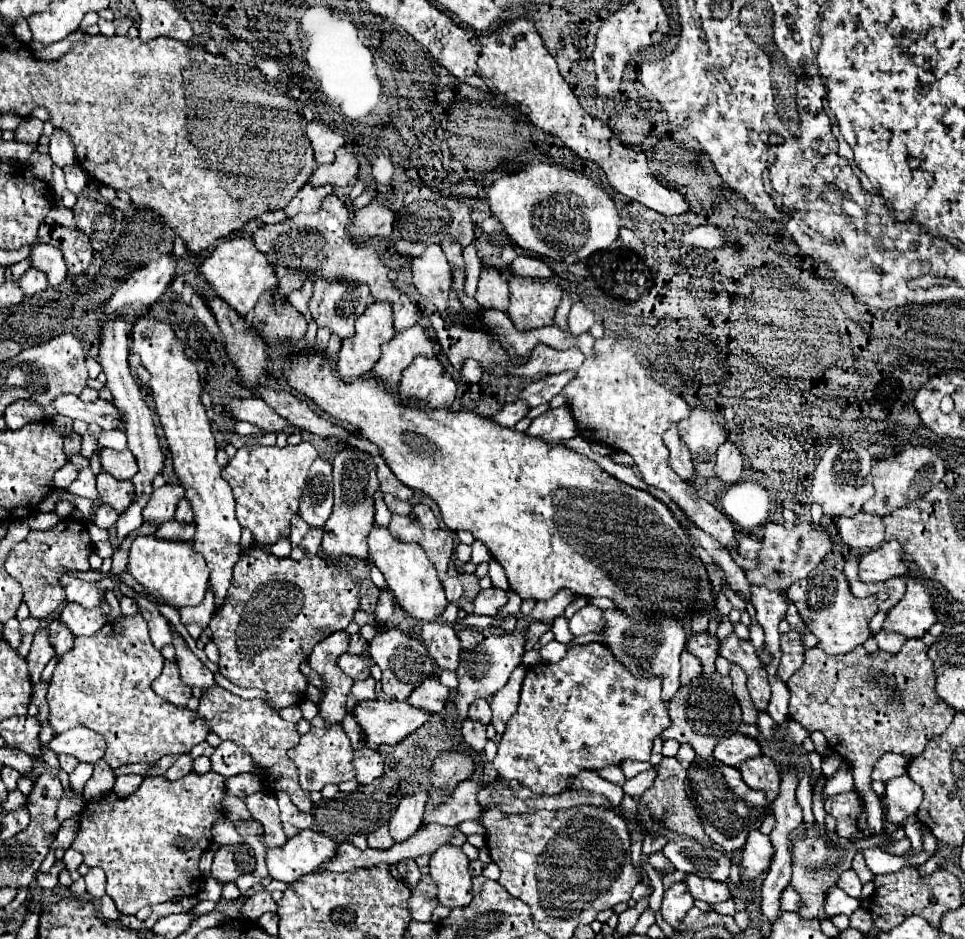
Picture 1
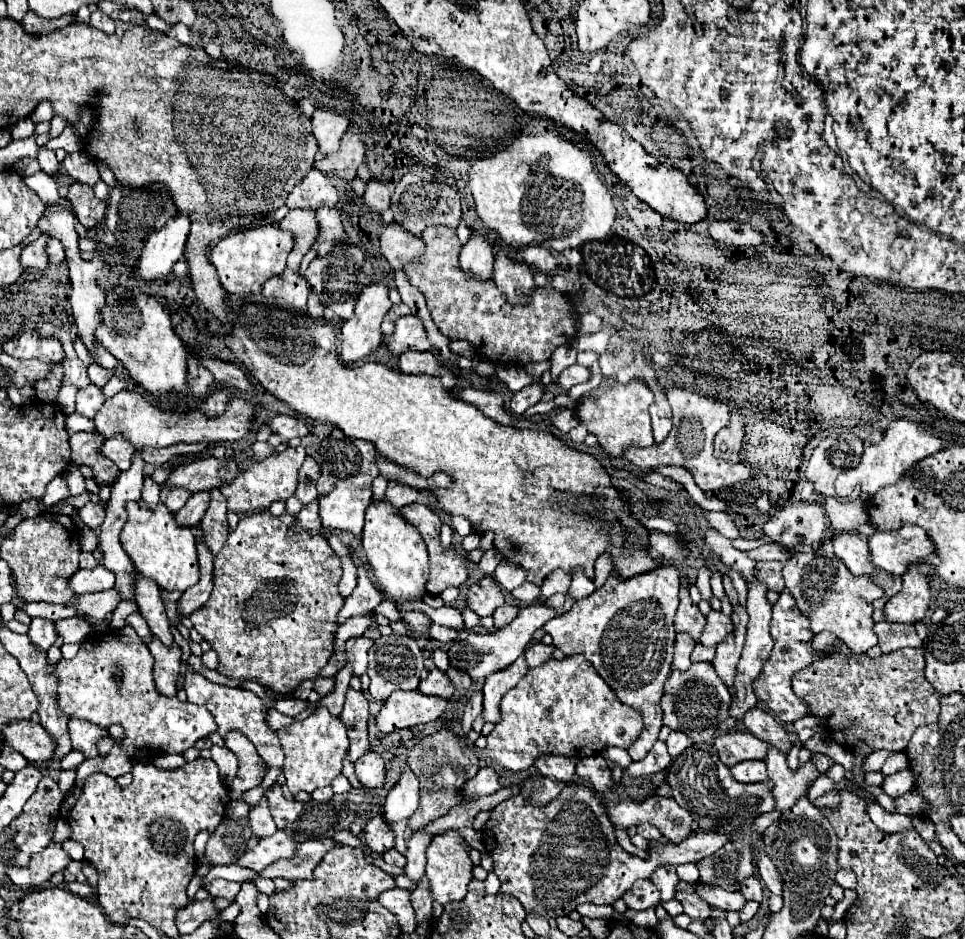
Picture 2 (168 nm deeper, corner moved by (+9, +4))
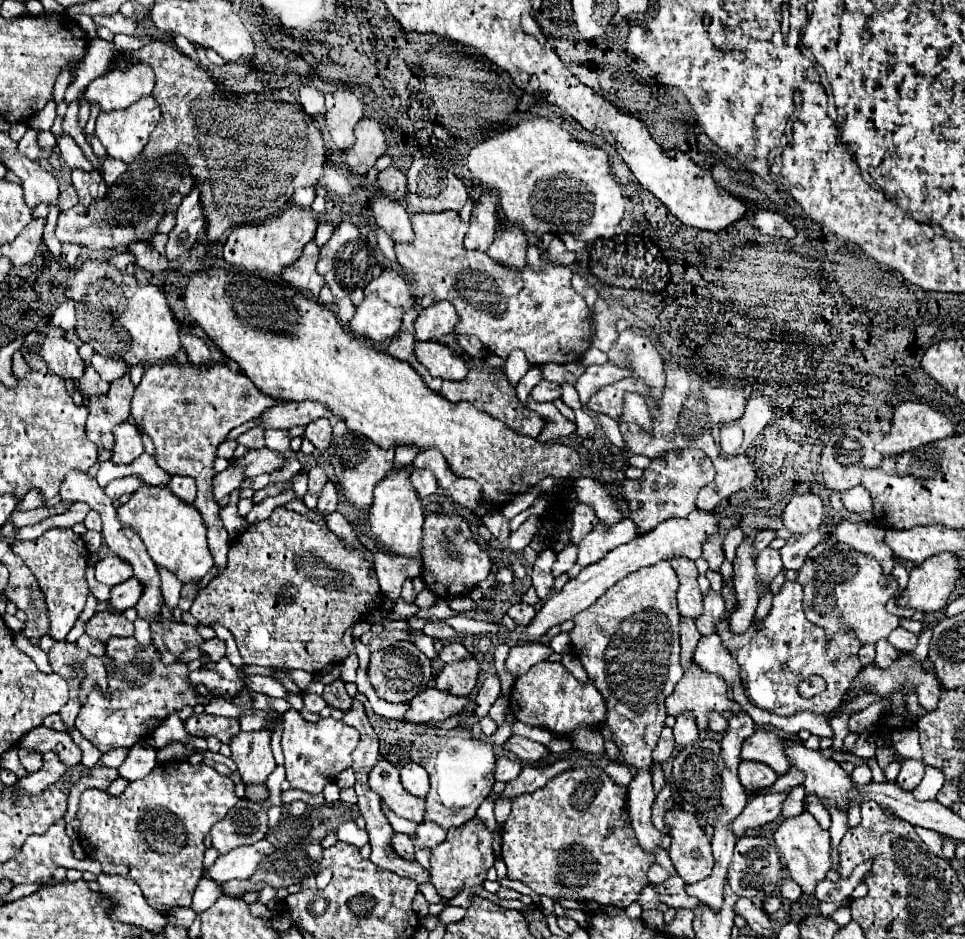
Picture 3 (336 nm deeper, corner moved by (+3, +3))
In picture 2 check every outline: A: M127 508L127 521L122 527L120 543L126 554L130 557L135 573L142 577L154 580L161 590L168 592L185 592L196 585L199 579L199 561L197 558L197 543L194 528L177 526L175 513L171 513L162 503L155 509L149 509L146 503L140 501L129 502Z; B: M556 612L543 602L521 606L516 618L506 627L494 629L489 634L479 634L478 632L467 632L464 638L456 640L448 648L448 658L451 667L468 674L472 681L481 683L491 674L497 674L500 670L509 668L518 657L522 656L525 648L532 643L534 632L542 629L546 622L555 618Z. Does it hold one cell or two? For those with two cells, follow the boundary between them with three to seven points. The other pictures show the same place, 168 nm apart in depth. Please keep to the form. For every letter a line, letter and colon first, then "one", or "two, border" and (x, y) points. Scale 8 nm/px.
A: one
B: one

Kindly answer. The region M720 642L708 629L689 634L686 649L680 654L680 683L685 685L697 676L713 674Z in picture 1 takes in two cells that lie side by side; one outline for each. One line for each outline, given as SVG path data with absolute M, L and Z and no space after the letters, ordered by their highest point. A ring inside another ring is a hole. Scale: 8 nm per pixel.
M708 629L689 634L686 650L689 650L696 658L699 658L704 674L713 674L716 671L715 660L718 656L720 642L713 632Z
M683 649L680 654L680 683L685 685L703 673L703 667L699 658L696 658L689 650Z

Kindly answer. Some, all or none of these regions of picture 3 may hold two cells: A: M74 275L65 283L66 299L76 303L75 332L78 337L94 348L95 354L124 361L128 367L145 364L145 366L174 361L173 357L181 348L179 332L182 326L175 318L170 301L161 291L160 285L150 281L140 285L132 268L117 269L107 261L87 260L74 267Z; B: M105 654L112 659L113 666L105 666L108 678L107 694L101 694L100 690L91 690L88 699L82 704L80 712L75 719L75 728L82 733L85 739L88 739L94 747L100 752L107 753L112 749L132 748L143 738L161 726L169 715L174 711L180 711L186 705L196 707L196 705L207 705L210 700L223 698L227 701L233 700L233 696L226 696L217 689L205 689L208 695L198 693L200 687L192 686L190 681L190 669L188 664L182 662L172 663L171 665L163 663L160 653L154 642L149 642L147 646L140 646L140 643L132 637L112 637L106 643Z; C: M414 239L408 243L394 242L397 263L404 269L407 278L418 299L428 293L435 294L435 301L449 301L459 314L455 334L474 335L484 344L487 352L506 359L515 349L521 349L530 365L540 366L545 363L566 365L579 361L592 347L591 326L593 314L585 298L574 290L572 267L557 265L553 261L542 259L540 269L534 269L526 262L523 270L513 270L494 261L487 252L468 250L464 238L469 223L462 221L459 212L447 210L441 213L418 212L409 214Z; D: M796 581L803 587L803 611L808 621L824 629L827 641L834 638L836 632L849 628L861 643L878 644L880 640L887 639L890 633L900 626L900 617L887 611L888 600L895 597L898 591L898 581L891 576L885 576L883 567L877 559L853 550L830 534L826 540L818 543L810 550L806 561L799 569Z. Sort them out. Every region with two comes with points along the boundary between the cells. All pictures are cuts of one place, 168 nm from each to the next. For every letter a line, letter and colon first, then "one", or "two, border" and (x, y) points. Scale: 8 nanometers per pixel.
A: one
B: one
C: one
D: one

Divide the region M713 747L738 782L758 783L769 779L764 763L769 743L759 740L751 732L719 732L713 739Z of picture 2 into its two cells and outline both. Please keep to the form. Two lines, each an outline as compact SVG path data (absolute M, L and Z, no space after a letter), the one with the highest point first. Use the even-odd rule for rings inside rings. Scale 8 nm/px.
M731 730L719 732L713 739L713 747L722 763L732 767L746 760L764 761L769 743L759 740L747 730Z
M746 760L730 767L738 782L758 783L769 779L767 766L762 760Z

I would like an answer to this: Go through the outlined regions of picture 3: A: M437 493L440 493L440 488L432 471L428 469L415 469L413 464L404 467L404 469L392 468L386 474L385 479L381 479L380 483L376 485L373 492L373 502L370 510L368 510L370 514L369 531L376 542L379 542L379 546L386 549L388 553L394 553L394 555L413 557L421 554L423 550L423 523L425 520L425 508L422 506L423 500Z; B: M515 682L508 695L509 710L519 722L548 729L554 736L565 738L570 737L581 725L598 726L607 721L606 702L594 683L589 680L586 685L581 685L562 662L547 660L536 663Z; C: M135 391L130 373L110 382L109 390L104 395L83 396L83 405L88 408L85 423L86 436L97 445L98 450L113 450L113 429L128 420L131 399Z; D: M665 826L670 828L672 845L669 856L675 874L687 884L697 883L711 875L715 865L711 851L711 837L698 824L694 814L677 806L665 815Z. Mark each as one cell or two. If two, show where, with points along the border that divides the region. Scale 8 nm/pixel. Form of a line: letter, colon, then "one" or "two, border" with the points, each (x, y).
A: two, border (415, 469), (410, 474), (410, 482), (416, 494), (422, 500)
B: one
C: one
D: one

